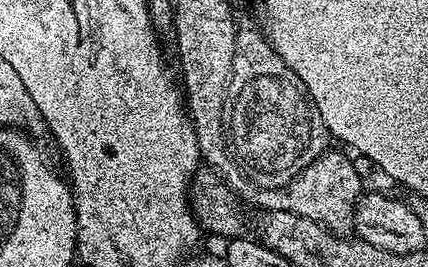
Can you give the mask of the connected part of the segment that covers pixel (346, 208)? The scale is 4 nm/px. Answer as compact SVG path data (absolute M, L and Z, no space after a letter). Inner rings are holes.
M343 149L340 150L325 150L300 175L281 189L253 189L253 204L260 210L294 212L322 224L336 234L347 235L353 229L353 207L362 195L362 187L360 188L360 174L356 171L355 164L343 154Z

